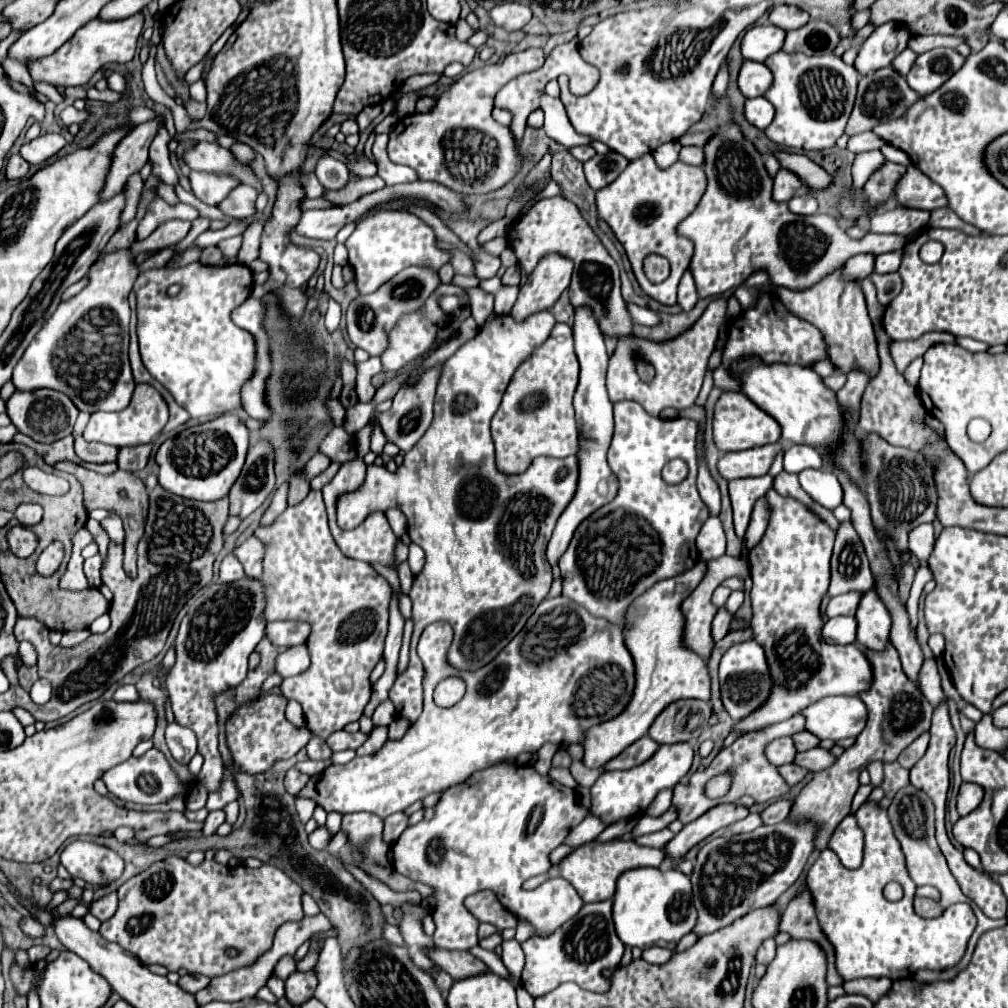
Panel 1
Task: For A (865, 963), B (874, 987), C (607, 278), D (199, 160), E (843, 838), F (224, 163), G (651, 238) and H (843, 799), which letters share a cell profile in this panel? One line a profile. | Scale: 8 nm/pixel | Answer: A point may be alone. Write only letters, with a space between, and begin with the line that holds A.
A
B
C
D F
E
G
H

